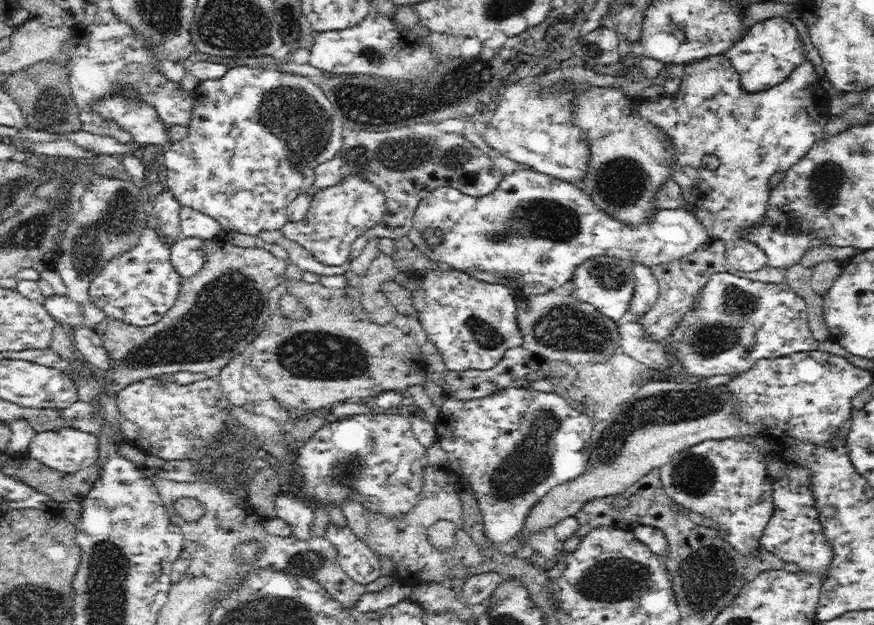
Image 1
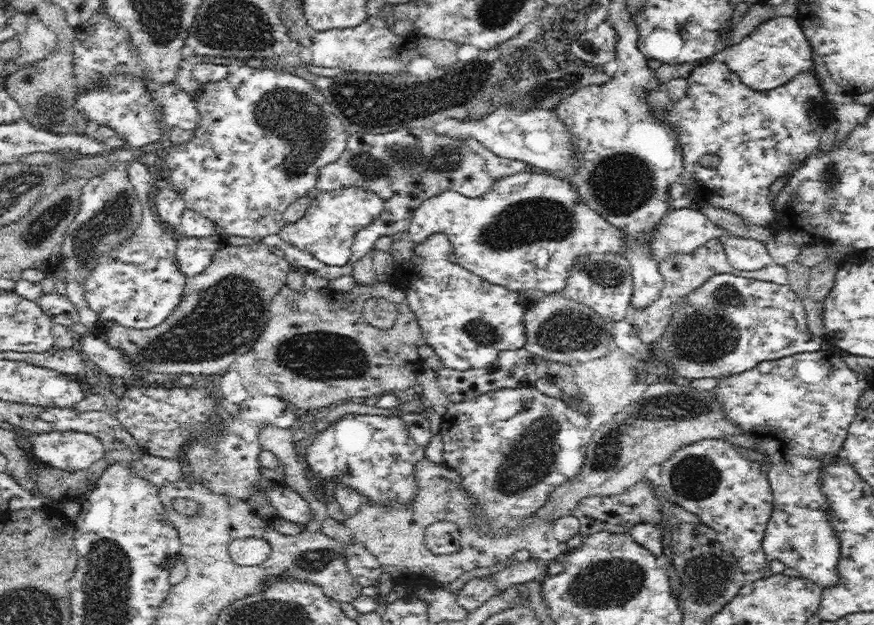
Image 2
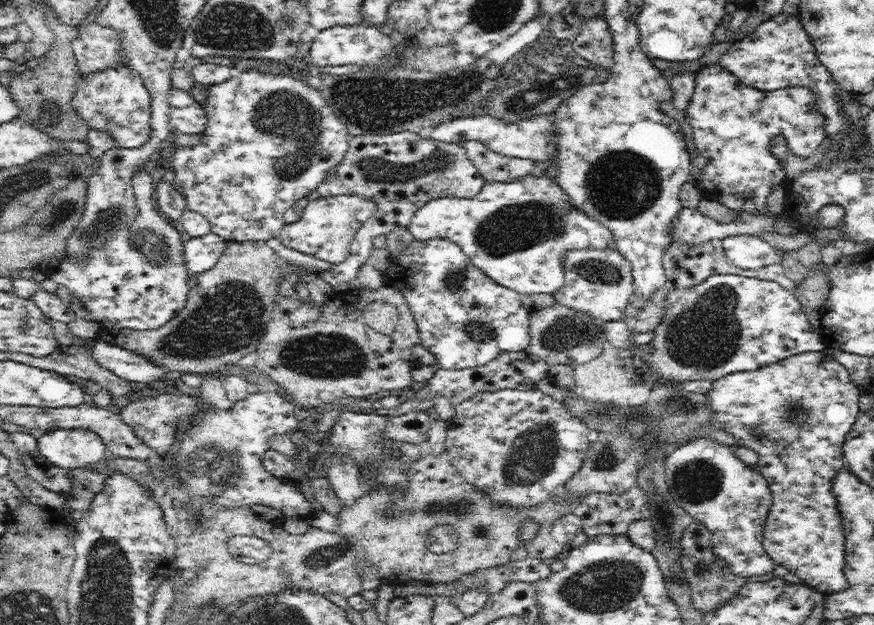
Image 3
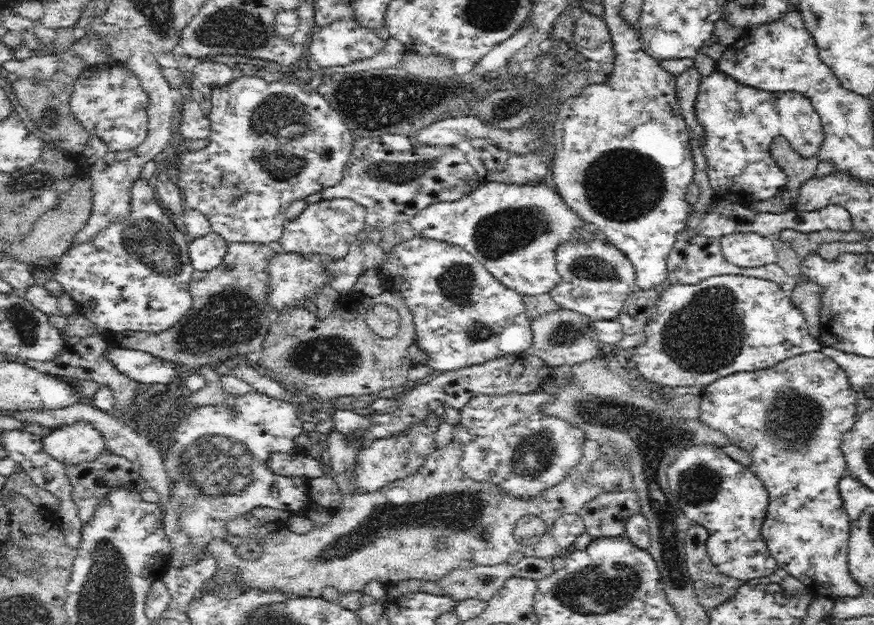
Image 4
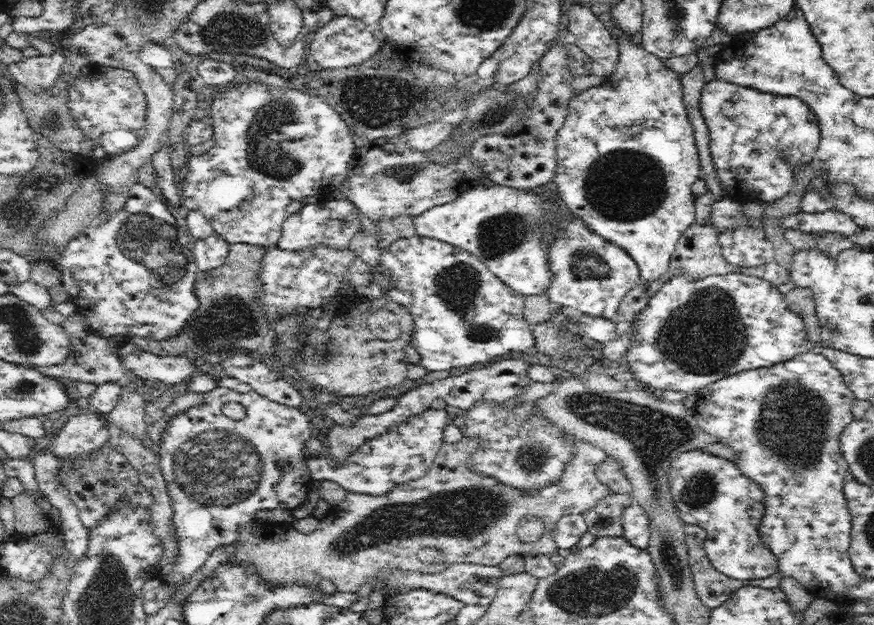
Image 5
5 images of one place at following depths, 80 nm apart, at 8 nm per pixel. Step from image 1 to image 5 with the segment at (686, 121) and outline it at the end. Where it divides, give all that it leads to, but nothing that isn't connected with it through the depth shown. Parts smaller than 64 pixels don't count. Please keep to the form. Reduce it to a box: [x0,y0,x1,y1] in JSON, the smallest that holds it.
[699,77,822,205]

